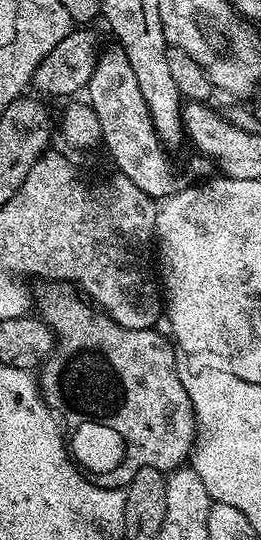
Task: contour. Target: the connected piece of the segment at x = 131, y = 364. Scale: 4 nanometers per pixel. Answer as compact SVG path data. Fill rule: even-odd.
M46 282L43 287L43 290L39 294L37 291L36 294L36 310L42 321L48 323L52 328L55 343L54 350L50 353L50 359L40 367L40 373L37 375L38 385L42 387L42 399L50 405L50 409L61 419L65 429L68 431L68 449L73 461L79 467L82 468L83 466L91 474L92 477L90 478L95 485L111 488L125 488L132 480L132 476L136 476L136 472L140 472L140 468L156 468L163 472L179 469L185 463L182 461L185 458L187 461L191 457L200 431L198 429L198 420L194 417L192 400L185 388L182 387L183 375L181 373L178 374L178 362L174 359L174 354L176 355L175 343L165 333L162 335L161 329L158 328L152 330L129 330L123 326L117 326L105 312L83 297L69 282Z

